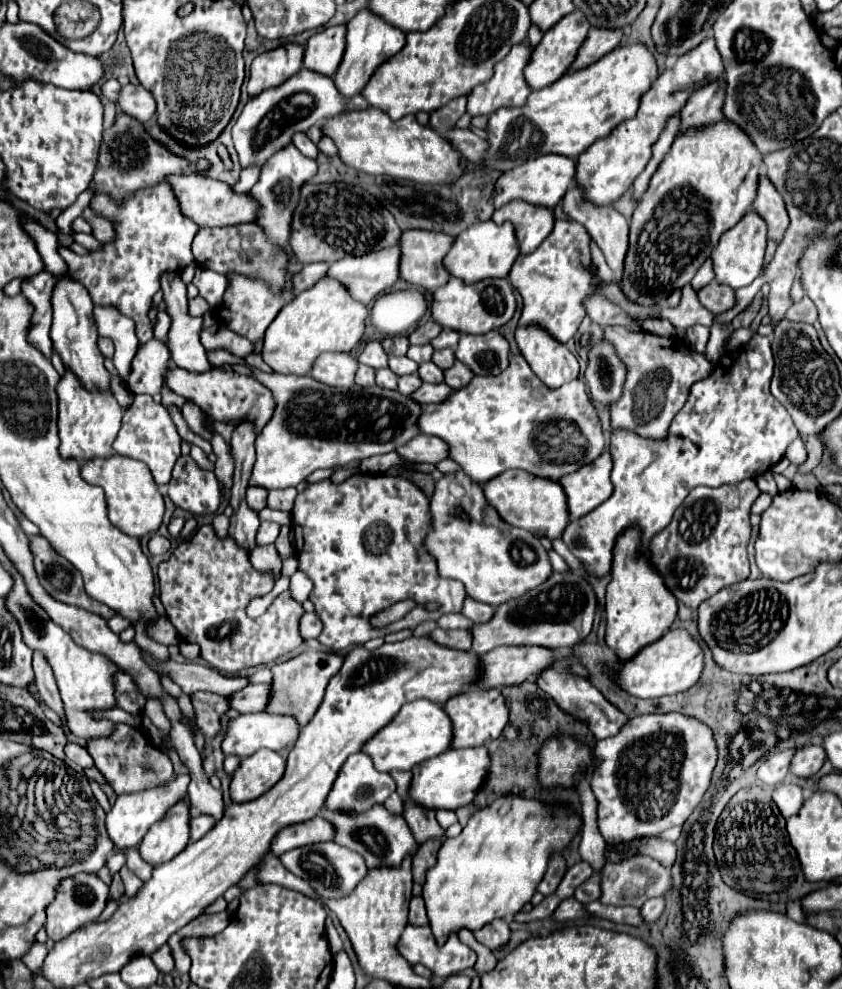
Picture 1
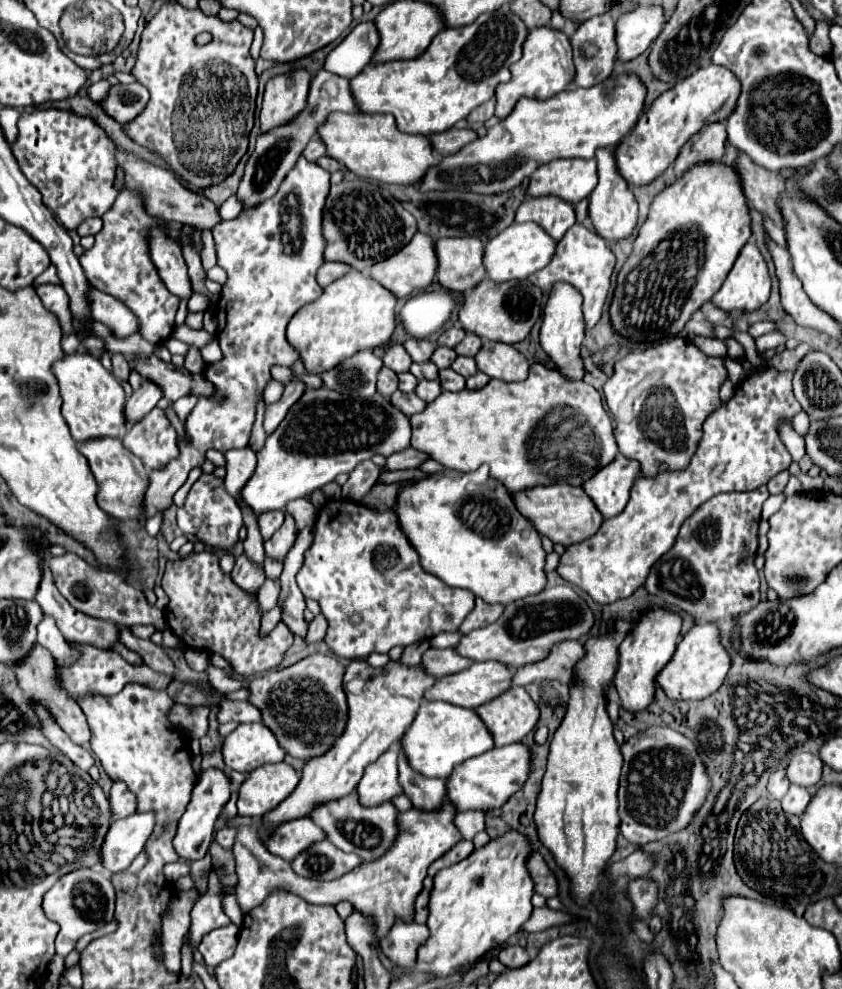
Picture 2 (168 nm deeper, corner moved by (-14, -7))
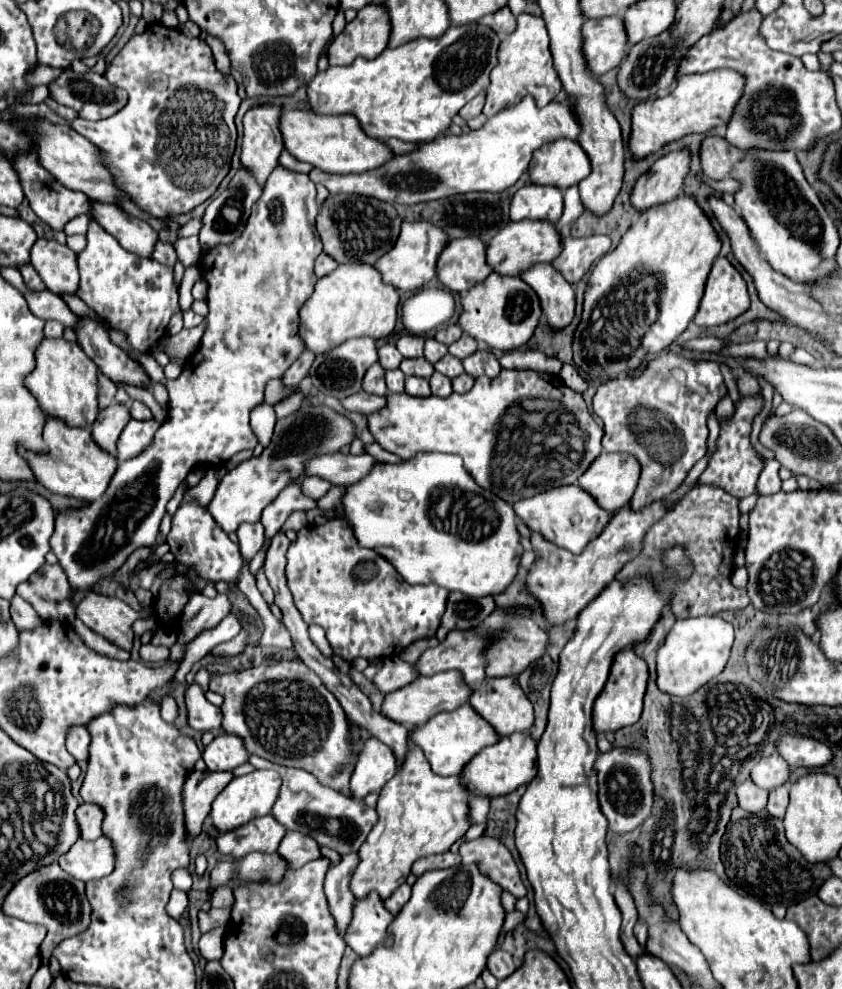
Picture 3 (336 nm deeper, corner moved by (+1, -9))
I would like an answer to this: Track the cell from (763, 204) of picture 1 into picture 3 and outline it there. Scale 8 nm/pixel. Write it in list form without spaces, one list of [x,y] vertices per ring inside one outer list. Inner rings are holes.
[[[708,136],[702,142],[700,164],[702,164],[702,172],[710,180],[724,180],[732,176],[734,164],[738,164],[742,158],[744,154],[720,136]]]

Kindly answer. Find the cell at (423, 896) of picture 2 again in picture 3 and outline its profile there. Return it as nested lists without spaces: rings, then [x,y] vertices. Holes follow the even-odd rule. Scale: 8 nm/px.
[[[402,884],[402,886],[384,902],[384,906],[396,916],[408,900],[410,900],[410,886],[408,886],[408,884]]]

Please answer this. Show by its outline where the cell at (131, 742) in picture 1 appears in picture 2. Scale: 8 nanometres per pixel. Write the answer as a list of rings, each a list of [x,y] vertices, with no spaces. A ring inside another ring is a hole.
[[[117,782],[117,784],[111,786],[109,808],[111,808],[109,822],[123,820],[123,818],[135,814],[135,796],[127,790],[127,786],[123,782]]]

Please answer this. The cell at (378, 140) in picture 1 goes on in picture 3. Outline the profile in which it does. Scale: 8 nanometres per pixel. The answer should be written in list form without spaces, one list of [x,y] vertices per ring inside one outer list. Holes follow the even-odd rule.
[[[286,110],[280,118],[280,130],[284,136],[286,150],[294,158],[308,162],[314,168],[320,168],[324,172],[362,174],[362,172],[376,170],[394,158],[392,148],[386,142],[364,134],[364,128],[360,126],[358,118],[354,118],[352,114],[322,116],[306,110],[292,110],[292,112]]]

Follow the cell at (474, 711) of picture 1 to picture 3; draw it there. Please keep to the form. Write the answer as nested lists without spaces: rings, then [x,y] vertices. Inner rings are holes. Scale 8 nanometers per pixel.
[[[484,678],[480,686],[474,686],[470,706],[496,730],[498,736],[524,732],[534,722],[534,708],[526,698],[526,694],[520,690],[516,678]]]

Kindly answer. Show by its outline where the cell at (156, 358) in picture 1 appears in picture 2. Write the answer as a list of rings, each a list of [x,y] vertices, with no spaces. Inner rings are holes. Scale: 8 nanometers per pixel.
[[[143,382],[141,388],[137,392],[131,394],[131,398],[125,402],[125,416],[127,416],[127,424],[135,424],[139,422],[143,416],[147,416],[147,412],[151,412],[157,402],[161,398],[161,390],[159,386],[155,386],[153,382]]]

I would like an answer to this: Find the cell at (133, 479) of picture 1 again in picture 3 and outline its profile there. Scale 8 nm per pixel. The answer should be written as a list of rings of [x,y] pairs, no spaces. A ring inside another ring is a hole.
[[[48,418],[46,428],[44,428],[44,442],[48,444],[50,454],[36,456],[36,454],[26,452],[26,458],[28,458],[28,464],[32,466],[32,472],[36,474],[36,478],[48,490],[62,494],[62,496],[78,498],[86,504],[98,500],[106,492],[106,488],[118,468],[118,460],[94,442],[92,430],[70,428],[70,426],[64,426],[64,422],[56,422],[56,418]]]

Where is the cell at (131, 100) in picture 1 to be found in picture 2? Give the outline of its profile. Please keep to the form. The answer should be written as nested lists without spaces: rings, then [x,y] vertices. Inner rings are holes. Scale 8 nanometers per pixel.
[[[139,82],[111,84],[109,94],[99,102],[99,106],[107,116],[117,120],[119,124],[125,124],[127,120],[133,120],[137,114],[143,112],[147,100],[149,100],[149,92]]]

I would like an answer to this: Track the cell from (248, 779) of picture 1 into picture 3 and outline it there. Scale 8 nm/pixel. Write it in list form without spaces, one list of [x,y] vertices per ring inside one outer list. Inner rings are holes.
[[[254,770],[246,776],[240,776],[240,778],[232,778],[230,784],[226,786],[224,792],[220,792],[216,796],[216,802],[212,804],[212,822],[214,826],[220,830],[220,832],[228,832],[228,830],[234,830],[246,822],[250,822],[252,818],[258,818],[258,816],[266,816],[276,798],[278,798],[278,792],[280,792],[280,774],[274,772],[274,770]]]

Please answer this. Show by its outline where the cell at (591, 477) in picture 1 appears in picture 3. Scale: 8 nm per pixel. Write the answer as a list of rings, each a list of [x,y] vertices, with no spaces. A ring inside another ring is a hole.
[[[602,452],[600,458],[596,458],[596,462],[592,462],[592,466],[582,474],[578,486],[586,490],[592,498],[596,498],[600,508],[608,512],[616,512],[620,506],[626,506],[630,502],[638,484],[638,476],[640,476],[640,464],[636,462],[636,458],[632,458],[630,454]]]

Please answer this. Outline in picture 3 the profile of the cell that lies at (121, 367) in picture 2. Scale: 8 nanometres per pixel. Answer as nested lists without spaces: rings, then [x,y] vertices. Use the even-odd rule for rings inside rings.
[[[98,374],[98,388],[100,388],[100,398],[98,398],[100,408],[110,406],[114,402],[114,396],[116,396],[116,384],[108,376]]]

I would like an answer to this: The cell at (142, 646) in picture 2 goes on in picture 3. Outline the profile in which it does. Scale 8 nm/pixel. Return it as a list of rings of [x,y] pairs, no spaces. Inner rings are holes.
[[[88,592],[84,600],[78,604],[76,616],[96,634],[104,636],[108,642],[122,650],[132,650],[134,634],[132,634],[132,622],[150,618],[148,610],[134,610],[126,602],[104,596],[98,592]]]

